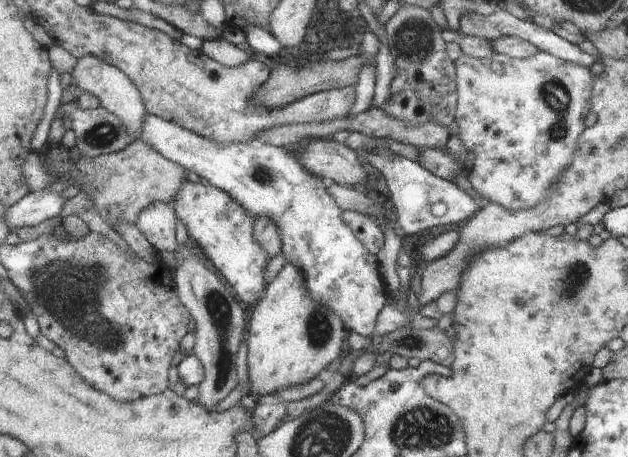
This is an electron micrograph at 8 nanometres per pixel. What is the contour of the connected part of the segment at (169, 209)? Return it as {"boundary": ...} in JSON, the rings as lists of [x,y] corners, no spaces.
{"boundary":[[[158,201],[146,207],[139,218],[138,228],[157,251],[176,251],[175,228],[180,219],[173,204]]]}

